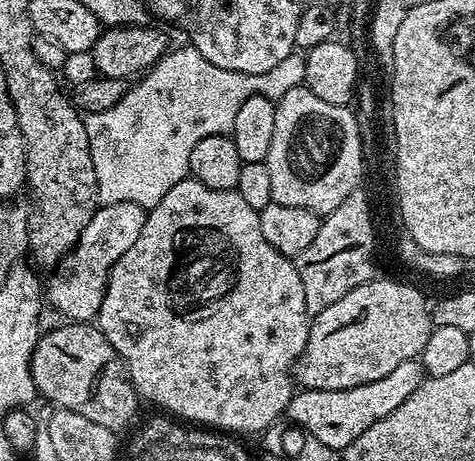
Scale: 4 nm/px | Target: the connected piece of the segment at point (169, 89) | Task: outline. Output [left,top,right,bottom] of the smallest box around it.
[84,46,305,209]

